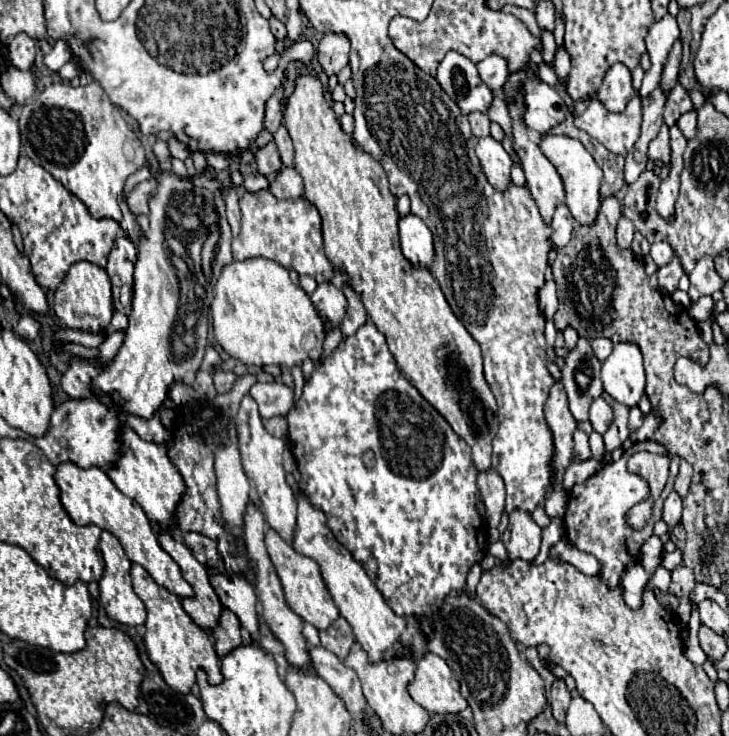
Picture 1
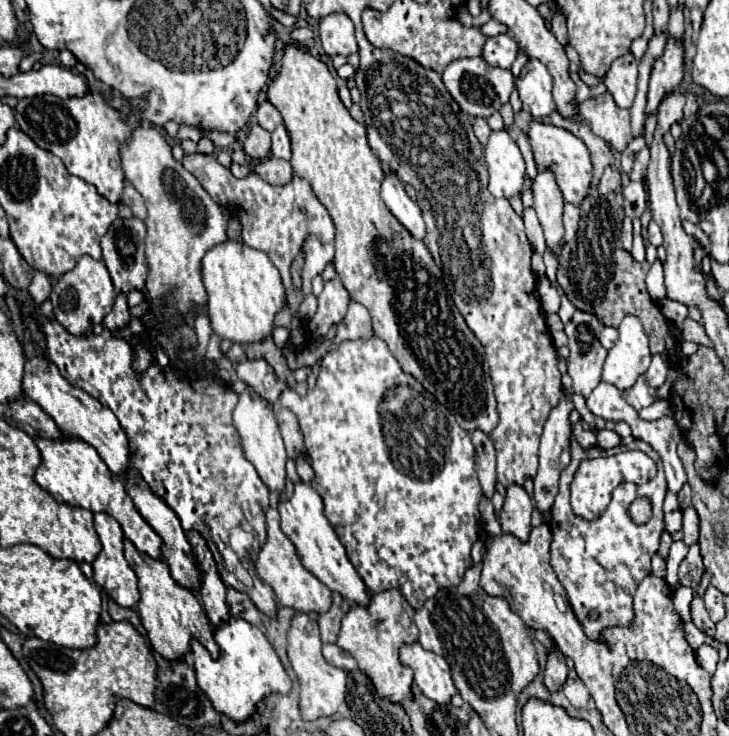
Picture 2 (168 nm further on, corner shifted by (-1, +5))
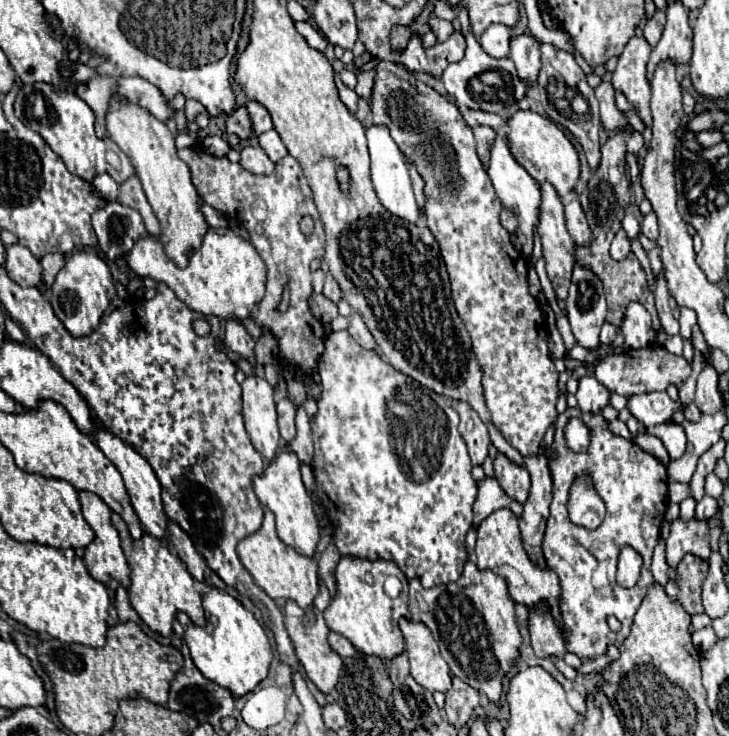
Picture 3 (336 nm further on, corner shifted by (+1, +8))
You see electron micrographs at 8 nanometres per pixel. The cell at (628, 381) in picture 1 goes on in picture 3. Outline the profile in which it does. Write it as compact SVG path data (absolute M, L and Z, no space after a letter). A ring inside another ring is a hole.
M630 302L624 314L622 322L622 332L624 332L624 348L646 348L652 344L656 338L656 332L652 330L652 318L648 310L640 302Z

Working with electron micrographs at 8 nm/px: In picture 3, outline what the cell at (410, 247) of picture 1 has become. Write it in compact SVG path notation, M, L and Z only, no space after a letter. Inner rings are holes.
M372 124L366 128L366 140L368 140L368 152L370 152L370 178L374 184L374 190L380 198L380 204L392 212L394 216L416 224L420 218L420 208L414 200L412 192L412 182L408 176L408 164L406 158L402 156L398 144L392 140L390 130L386 124Z

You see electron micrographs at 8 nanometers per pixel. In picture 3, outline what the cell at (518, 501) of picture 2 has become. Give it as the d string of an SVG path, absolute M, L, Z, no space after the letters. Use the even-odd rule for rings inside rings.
M496 454L494 460L494 472L496 472L496 480L500 482L500 486L504 488L504 492L508 496L512 496L514 500L518 500L520 504L524 504L528 490L530 490L530 474L524 466L518 466L514 462L510 462L504 454Z

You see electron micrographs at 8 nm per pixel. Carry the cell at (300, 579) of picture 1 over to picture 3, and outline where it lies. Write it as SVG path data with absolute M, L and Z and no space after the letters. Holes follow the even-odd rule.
M266 508L264 510L264 522L262 526L246 536L244 540L238 542L236 546L238 550L238 558L244 564L244 568L252 574L254 582L266 590L266 594L270 598L290 598L294 600L300 608L308 608L314 598L318 596L318 568L316 568L316 560L298 554L294 548L286 546L278 534L276 534L276 524L274 524L274 514Z

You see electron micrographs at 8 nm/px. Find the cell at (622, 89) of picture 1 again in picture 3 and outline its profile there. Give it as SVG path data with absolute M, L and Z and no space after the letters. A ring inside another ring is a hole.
M632 38L614 70L612 84L614 88L622 90L626 100L634 106L636 114L642 118L646 126L652 126L650 116L650 82L646 76L646 64L650 58L650 44L644 38Z

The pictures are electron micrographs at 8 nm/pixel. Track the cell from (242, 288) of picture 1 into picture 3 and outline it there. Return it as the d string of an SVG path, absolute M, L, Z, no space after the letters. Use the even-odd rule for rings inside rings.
M208 228L202 244L190 252L188 266L184 268L176 266L176 262L166 256L160 236L152 234L146 234L134 242L132 250L126 254L126 262L140 278L164 282L182 302L186 302L190 310L206 316L214 314L222 320L226 320L226 316L238 316L238 320L248 318L252 306L264 296L266 264L258 256L256 248L230 228Z

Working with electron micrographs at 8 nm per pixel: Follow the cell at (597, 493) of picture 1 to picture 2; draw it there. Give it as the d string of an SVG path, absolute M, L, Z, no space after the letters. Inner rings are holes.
M572 439L572 461L560 475L560 489L558 499L554 501L550 509L550 531L552 531L552 569L558 575L558 581L564 585L568 593L570 607L574 609L576 617L584 625L584 633L590 639L598 639L600 631L612 625L628 625L632 623L632 595L640 581L650 573L650 559L658 549L660 535L664 531L664 519L662 519L662 503L666 497L666 477L662 469L662 461L658 453L646 443L646 441L634 440L630 445L622 445L616 449L600 449L592 447L590 451L584 451L574 439ZM640 450L652 457L658 465L658 475L650 479L644 485L634 483L620 483L616 491L612 493L612 503L598 519L582 519L574 515L570 507L570 483L580 467L580 461L584 459L596 459L596 457L608 457L616 455L620 451ZM638 497L650 497L652 501L652 519L646 525L636 525L628 517L628 505ZM596 611L598 617L590 619L588 615Z

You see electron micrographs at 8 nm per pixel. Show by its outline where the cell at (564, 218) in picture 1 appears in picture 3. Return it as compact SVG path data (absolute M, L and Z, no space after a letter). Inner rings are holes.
M578 200L566 204L566 226L568 226L572 240L578 246L590 246L592 244L592 230L588 226L588 220L586 220Z

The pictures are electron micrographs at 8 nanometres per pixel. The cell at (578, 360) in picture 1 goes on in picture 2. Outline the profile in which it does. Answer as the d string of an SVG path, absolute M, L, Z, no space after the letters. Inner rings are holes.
M576 311L572 321L566 325L568 335L568 375L572 377L572 393L588 397L592 389L600 383L602 363L606 359L606 349L598 341L602 323L584 311Z

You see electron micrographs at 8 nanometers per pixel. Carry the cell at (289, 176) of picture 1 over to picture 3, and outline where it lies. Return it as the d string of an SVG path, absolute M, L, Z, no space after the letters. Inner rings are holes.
M246 144L240 150L240 166L252 174L270 174L274 170L274 162L258 148L258 144Z

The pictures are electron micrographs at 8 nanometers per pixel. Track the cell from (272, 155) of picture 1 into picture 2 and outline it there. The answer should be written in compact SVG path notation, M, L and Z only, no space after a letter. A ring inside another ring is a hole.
M252 125L250 133L244 137L244 151L252 157L252 161L262 161L270 155L270 143L272 135L260 125Z

